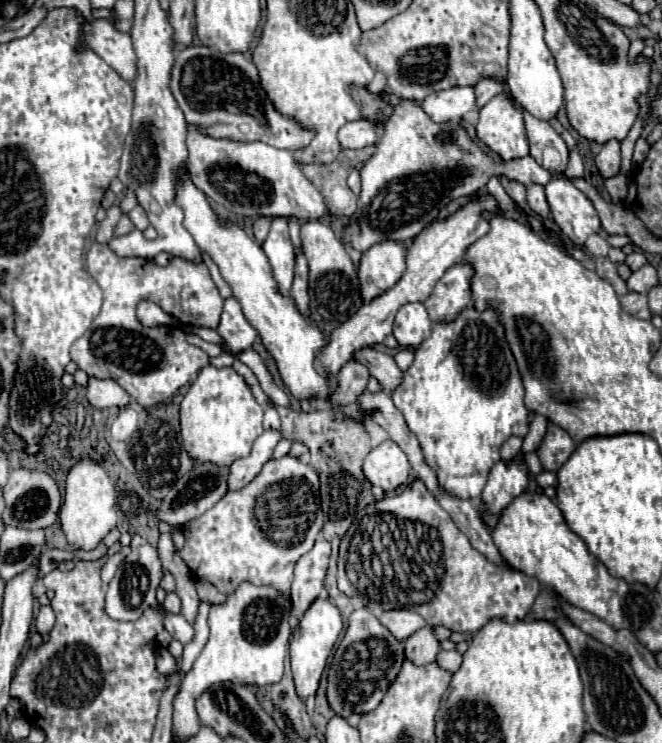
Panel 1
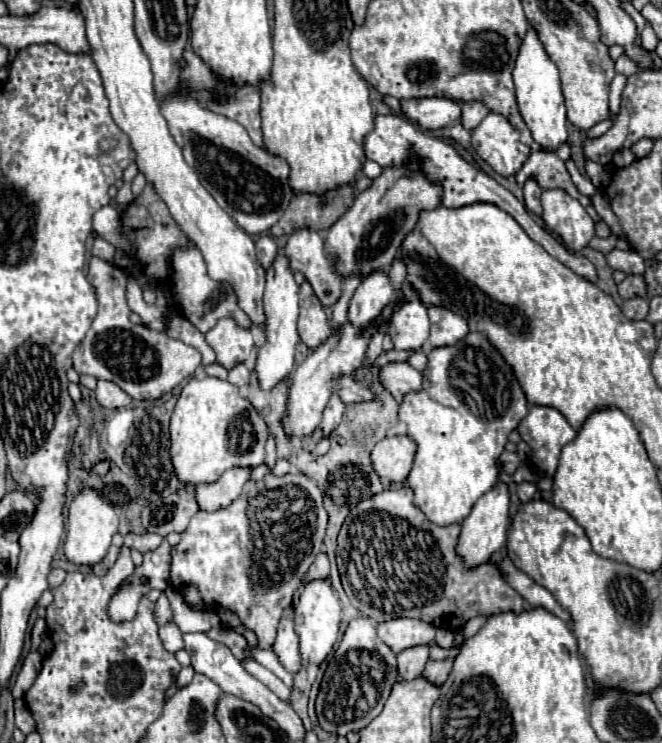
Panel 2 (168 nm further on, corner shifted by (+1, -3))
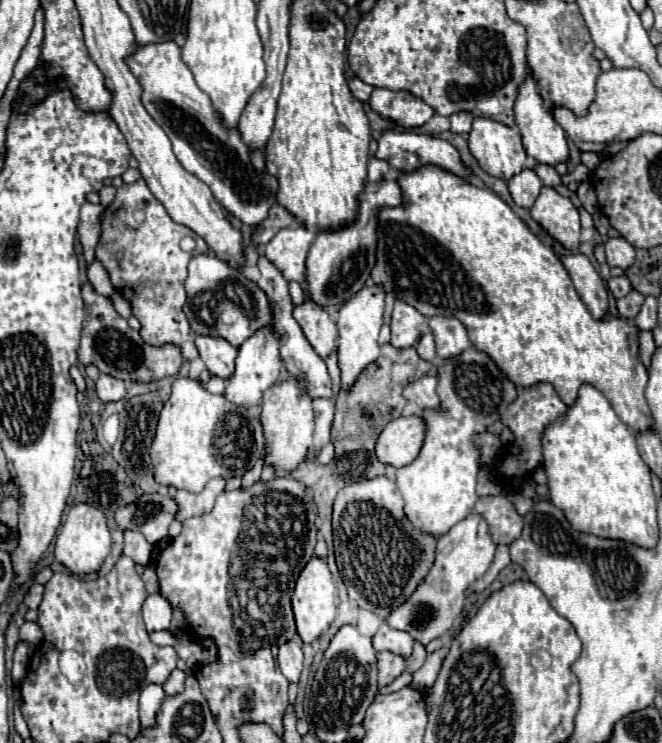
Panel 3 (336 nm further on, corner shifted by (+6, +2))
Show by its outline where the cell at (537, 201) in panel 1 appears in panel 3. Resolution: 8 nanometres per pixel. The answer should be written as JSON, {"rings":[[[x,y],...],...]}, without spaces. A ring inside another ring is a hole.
{"rings":[[[523,168],[523,172],[519,172],[517,176],[513,176],[509,182],[509,192],[511,192],[511,198],[517,206],[521,208],[531,208],[535,198],[539,196],[541,188],[543,188],[543,182],[539,180],[539,176],[535,174],[535,170],[531,168]]]}

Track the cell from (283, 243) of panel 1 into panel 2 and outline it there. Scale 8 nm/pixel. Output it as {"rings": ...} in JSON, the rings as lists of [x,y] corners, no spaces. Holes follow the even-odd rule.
{"rings":[[[278,251],[274,263],[266,271],[266,289],[264,289],[264,311],[266,311],[266,343],[258,351],[256,373],[262,389],[272,389],[276,383],[286,379],[294,367],[294,347],[300,341],[296,331],[298,319],[298,283],[294,281],[292,269],[288,265],[284,251]]]}

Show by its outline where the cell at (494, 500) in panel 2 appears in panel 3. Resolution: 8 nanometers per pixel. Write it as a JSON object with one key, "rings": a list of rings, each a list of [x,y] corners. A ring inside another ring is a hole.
{"rings":[[[469,514],[465,520],[455,524],[447,534],[437,540],[435,562],[425,576],[425,582],[421,582],[421,586],[417,586],[417,590],[411,594],[411,598],[397,610],[393,610],[393,614],[389,614],[385,622],[389,622],[389,626],[393,626],[395,630],[405,630],[415,642],[421,642],[423,646],[427,646],[435,638],[445,636],[463,612],[469,586],[487,572],[493,556],[495,544],[491,540],[487,522],[479,514]],[[423,606],[429,608],[429,618],[423,624],[417,624],[417,616]]]}

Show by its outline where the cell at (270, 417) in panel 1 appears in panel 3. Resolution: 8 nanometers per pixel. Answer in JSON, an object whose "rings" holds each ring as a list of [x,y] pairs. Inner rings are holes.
{"rings":[[[259,460],[245,476],[243,476],[243,482],[241,482],[241,488],[245,490],[245,488],[249,488],[249,486],[253,486],[257,480],[259,480],[259,476],[261,476],[261,468],[263,468],[263,460]]]}

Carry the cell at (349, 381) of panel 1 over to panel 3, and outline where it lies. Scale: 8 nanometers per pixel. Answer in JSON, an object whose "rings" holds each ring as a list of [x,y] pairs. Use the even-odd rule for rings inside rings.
{"rings":[[[319,398],[319,400],[313,400],[313,410],[315,410],[315,438],[313,438],[315,446],[313,446],[313,454],[317,456],[319,450],[325,444],[329,444],[335,404],[329,398]]]}

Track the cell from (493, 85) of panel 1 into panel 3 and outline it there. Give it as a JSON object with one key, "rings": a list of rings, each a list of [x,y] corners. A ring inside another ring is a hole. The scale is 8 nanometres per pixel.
{"rings":[[[457,112],[457,114],[453,114],[449,120],[451,120],[451,132],[453,134],[467,134],[469,130],[471,130],[471,124],[473,124],[473,114],[469,114],[469,112]]]}

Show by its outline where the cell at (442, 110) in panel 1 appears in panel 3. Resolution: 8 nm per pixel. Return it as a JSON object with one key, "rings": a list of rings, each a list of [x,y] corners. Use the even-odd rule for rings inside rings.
{"rings":[[[373,88],[369,106],[379,116],[403,128],[419,128],[435,114],[435,110],[421,98],[409,92],[393,92],[387,88]]]}

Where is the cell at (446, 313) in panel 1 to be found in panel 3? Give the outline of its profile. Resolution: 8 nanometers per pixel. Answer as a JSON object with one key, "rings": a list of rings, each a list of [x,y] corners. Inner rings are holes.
{"rings":[[[435,316],[435,318],[429,318],[429,326],[435,334],[437,356],[441,360],[457,358],[457,354],[461,354],[463,350],[467,350],[471,346],[465,326],[455,318]]]}

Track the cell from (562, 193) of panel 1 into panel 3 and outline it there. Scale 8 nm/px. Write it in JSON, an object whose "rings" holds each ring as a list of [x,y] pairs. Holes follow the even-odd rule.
{"rings":[[[543,186],[539,198],[529,210],[531,218],[541,224],[565,250],[579,248],[579,212],[569,198],[563,198],[553,188]]]}

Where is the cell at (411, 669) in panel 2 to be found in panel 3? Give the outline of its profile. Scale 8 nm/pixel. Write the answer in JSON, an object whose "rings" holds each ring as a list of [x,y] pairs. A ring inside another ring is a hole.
{"rings":[[[391,652],[377,654],[377,680],[379,686],[391,684],[399,674],[405,672],[405,660]]]}

